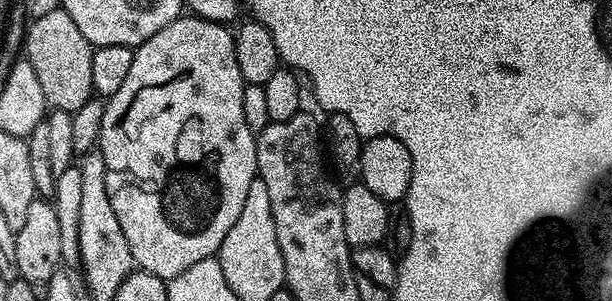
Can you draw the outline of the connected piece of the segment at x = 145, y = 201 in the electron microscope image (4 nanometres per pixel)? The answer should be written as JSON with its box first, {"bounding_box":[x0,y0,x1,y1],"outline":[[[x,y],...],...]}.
{"bounding_box":[97,16,258,280],"outline":[[[179,16],[172,24],[160,28],[156,36],[152,36],[135,49],[132,72],[128,72],[120,92],[116,92],[106,102],[97,149],[111,175],[131,174],[138,181],[138,186],[132,187],[131,190],[114,188],[110,192],[112,212],[116,212],[116,220],[120,220],[120,232],[124,232],[124,240],[128,240],[128,248],[132,252],[137,269],[163,280],[180,276],[184,268],[192,268],[192,264],[197,264],[200,260],[215,257],[224,236],[228,236],[228,228],[236,224],[236,216],[240,216],[240,208],[244,208],[244,199],[248,197],[248,188],[252,188],[252,180],[258,173],[256,136],[244,121],[245,87],[246,81],[240,76],[240,67],[236,64],[236,44],[231,27],[221,22],[210,22],[206,18],[193,16]]]}

